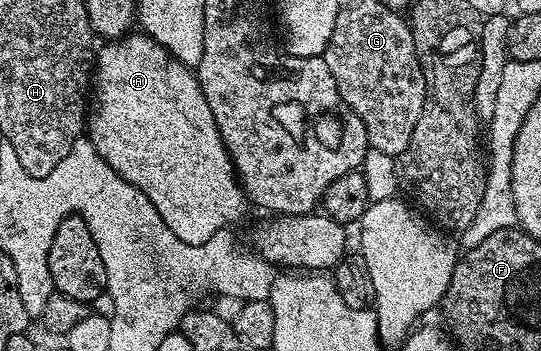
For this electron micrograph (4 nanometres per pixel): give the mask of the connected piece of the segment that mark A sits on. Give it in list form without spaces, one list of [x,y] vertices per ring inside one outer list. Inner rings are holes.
[[[135,30],[130,34],[116,39],[114,42],[107,42],[102,49],[97,52],[97,63],[93,68],[93,107],[88,111],[85,121],[85,136],[90,140],[101,156],[120,175],[125,182],[131,183],[145,194],[146,198],[156,207],[160,218],[165,226],[183,243],[199,244],[209,241],[209,238],[223,229],[230,229],[230,224],[235,224],[249,209],[249,201],[243,192],[243,185],[239,182],[239,177],[235,174],[235,163],[231,161],[231,156],[227,152],[227,147],[223,144],[221,134],[217,130],[217,122],[213,118],[213,110],[209,110],[209,102],[205,102],[205,94],[199,85],[198,75],[192,69],[186,68],[181,61],[173,58],[165,46],[161,46],[154,38]]]

